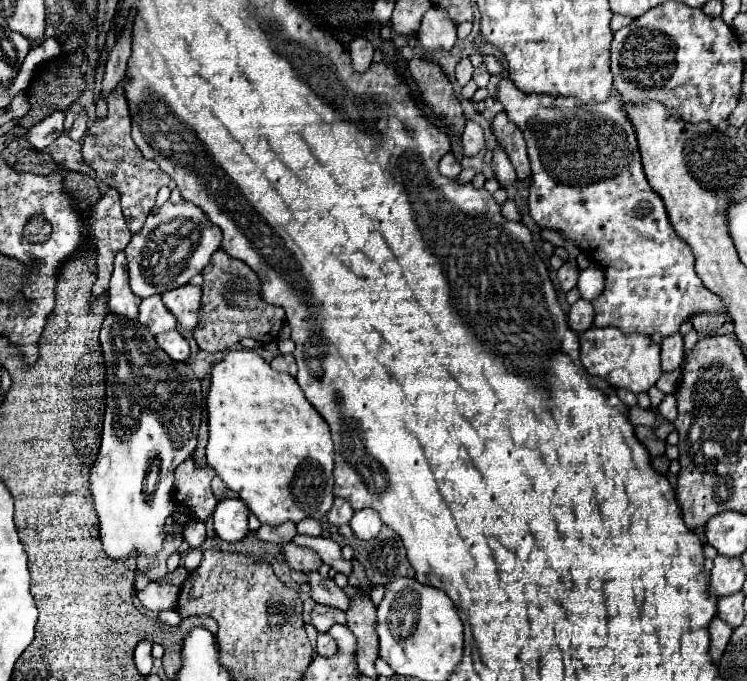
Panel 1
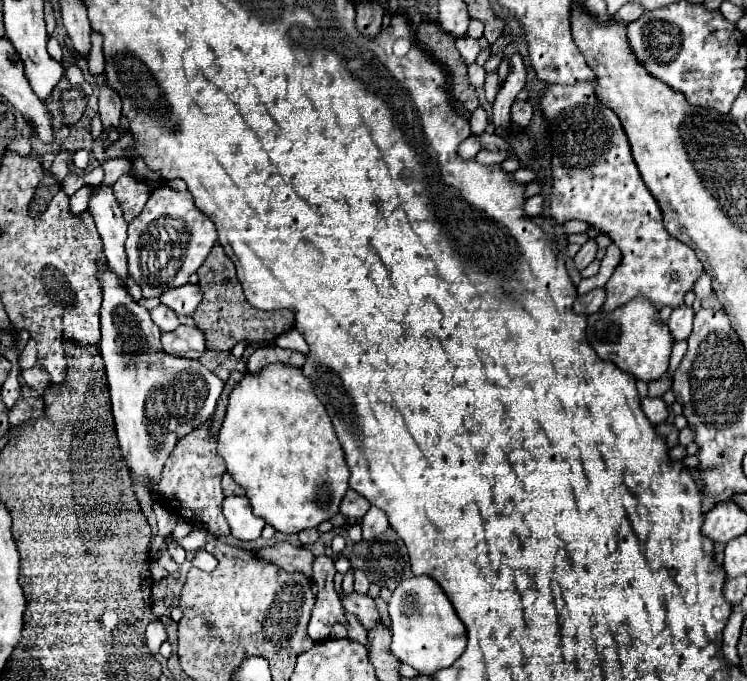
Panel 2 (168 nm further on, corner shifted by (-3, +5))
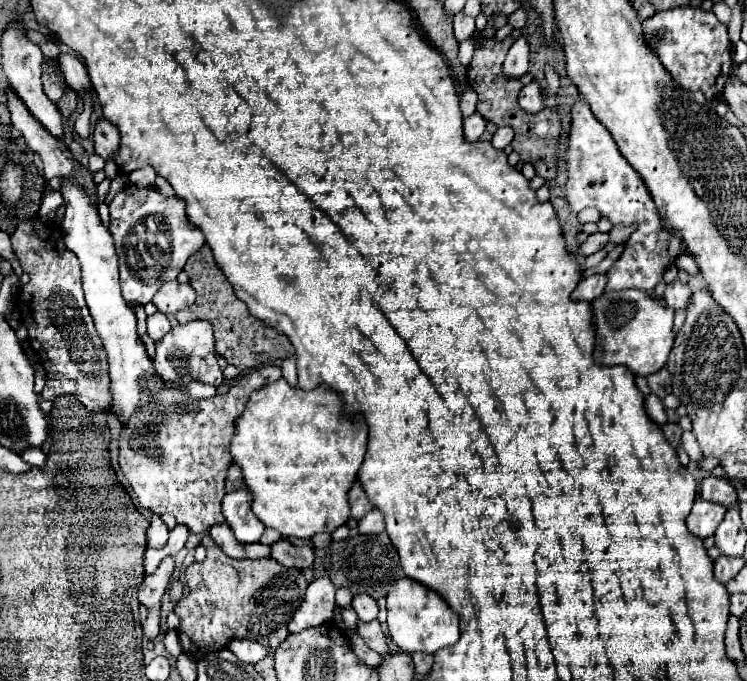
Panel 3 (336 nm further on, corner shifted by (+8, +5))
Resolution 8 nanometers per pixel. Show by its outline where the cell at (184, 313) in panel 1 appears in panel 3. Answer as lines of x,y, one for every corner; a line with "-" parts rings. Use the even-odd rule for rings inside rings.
178,280
166,282
154,296
154,306
164,314
176,314
178,310
184,310
192,306
196,300
196,292
190,284
180,284

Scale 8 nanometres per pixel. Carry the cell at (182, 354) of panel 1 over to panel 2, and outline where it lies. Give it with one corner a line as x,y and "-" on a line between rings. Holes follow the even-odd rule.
179,326
171,332
165,332
161,336
161,342
167,354
181,356
181,358
199,358
205,352
203,332
189,326

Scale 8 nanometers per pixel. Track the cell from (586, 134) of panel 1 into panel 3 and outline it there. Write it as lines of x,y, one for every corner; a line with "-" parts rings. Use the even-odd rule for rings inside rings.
580,100
574,108
572,108
572,132
568,138
568,184
566,184
566,200
570,204
570,208
574,212
582,210
582,208
598,208
602,212
604,218
608,218
614,226
616,224
626,224
626,226
634,226
630,238
624,244
624,252
622,256
614,262
614,266
608,272
608,286
606,292
610,290
624,290
624,288
638,288
638,290
646,290
652,292
654,286
662,280
664,268
674,262
680,254
682,248
682,240
672,234
668,228
664,228
662,218
658,214
658,208
642,180
642,176
628,164
628,160
620,154
616,142
612,140
612,134
606,130
606,126
602,126
596,116
592,114
590,106

